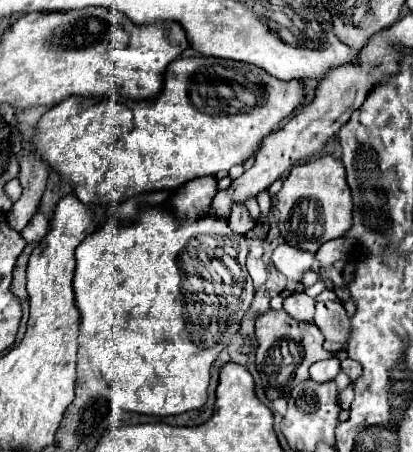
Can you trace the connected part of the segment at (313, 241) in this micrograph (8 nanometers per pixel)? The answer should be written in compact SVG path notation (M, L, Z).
M324 155L296 165L284 179L282 189L276 193L276 211L280 233L288 245L316 253L322 243L344 237L352 225L352 195L342 161Z

